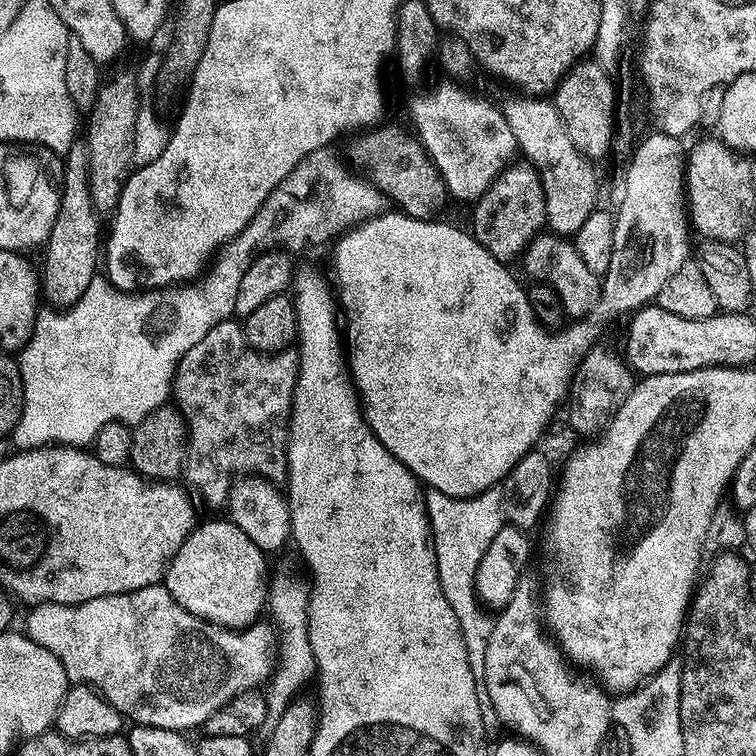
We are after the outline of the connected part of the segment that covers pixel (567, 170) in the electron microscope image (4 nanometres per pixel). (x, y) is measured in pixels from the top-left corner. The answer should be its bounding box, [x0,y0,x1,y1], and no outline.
[502,98,600,238]

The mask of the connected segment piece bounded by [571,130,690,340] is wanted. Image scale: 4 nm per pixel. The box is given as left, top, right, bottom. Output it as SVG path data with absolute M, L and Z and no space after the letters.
M655 130L632 152L632 161L624 172L624 197L620 200L620 209L615 209L614 246L610 250L610 270L602 278L600 300L588 315L573 319L576 328L592 330L592 336L598 340L604 332L604 323L615 312L631 314L638 308L655 301L658 290L662 290L670 274L678 274L681 266L690 259L688 232L690 236L690 217L686 211L686 148L675 136L667 136Z

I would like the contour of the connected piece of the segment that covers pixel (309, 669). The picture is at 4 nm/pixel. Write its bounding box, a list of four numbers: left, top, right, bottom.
[266,564,316,718]

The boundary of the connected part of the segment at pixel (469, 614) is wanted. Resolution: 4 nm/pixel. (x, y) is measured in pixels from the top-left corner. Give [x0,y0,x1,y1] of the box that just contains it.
[424,488,506,742]

